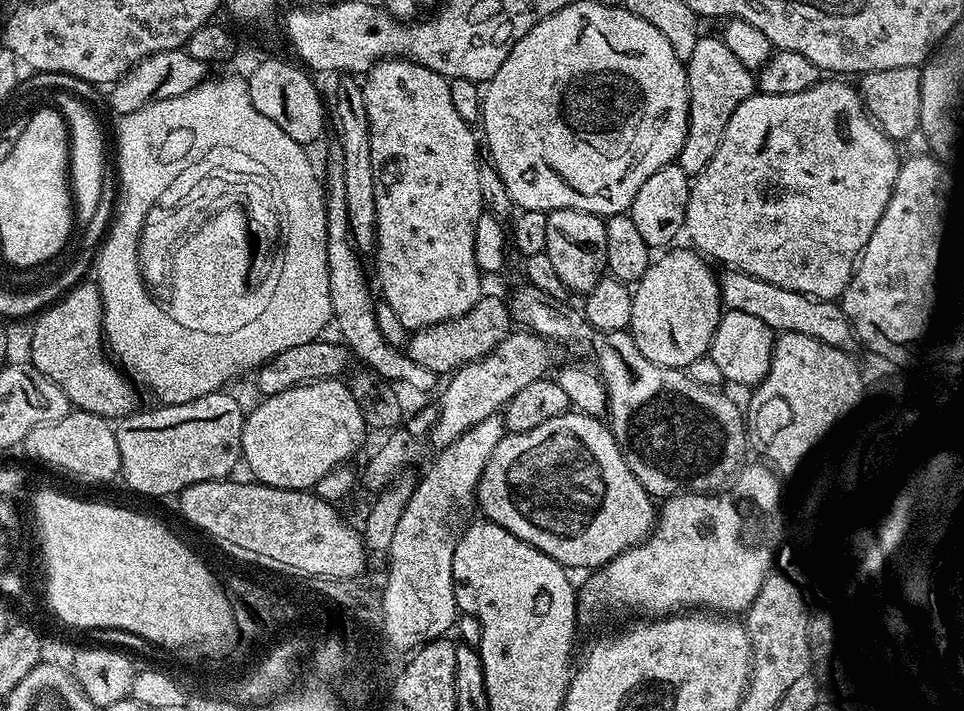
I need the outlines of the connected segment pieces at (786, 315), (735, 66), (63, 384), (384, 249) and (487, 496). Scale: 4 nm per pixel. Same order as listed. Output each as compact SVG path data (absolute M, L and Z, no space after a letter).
M724 270L724 273L719 273L718 285L720 303L725 309L742 314L754 314L754 318L758 318L758 322L762 322L773 333L797 332L837 346L844 346L847 340L850 340L848 321L840 315L835 303L827 304L827 299L803 296L801 292L791 292L735 270Z
M701 35L686 62L688 70L688 129L678 157L680 168L689 178L695 178L707 166L726 128L730 114L757 91L753 69L738 62L730 46L719 35Z
M81 282L69 289L32 322L30 363L60 387L73 409L105 418L123 418L137 411L137 385L113 363L106 351L104 311L95 283Z
M411 58L403 59L383 59L376 61L372 68L366 73L362 80L362 87L364 90L364 105L366 106L366 118L368 119L368 126L370 128L370 166L374 168L374 202L376 203L376 247L374 249L374 257L376 256L376 280L380 283L380 292L383 303L390 306L390 310L394 310L394 314L398 314L398 318L403 322L405 328L415 330L418 328L427 328L430 324L440 324L444 320L453 320L456 316L461 316L475 308L476 304L482 298L482 291L480 292L480 279L482 273L480 268L476 265L476 255L474 254L474 230L476 223L482 211L482 203L480 198L480 187L478 186L478 157L476 157L476 140L478 144L478 136L472 133L473 125L469 121L462 118L462 114L458 114L458 110L454 110L454 100L450 98L449 81L443 76L439 76L434 70L427 69L426 66L417 64Z
M575 410L554 416L525 432L505 434L481 470L475 503L479 511L480 508L484 511L483 519L492 521L568 570L603 568L625 548L641 543L654 523L653 501L634 474L630 474L611 431L597 417Z

